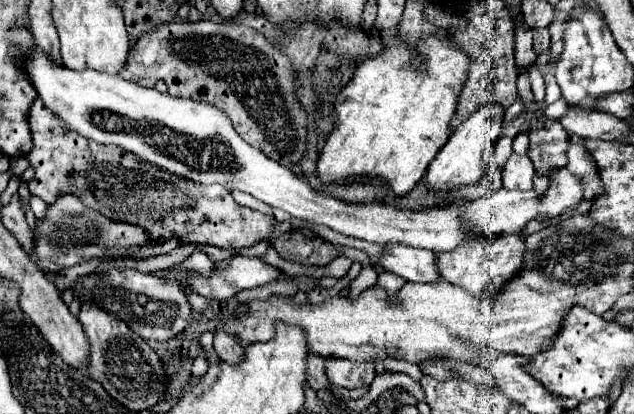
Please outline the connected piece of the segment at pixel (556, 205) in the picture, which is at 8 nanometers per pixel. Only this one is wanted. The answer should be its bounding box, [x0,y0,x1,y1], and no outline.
[25,47,583,251]

